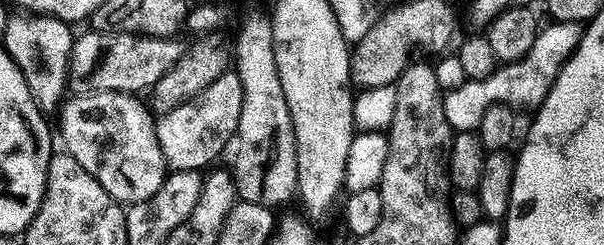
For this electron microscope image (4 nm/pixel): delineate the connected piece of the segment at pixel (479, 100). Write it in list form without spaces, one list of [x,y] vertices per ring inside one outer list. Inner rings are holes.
[[[555,22],[550,26],[543,25],[538,31],[532,48],[517,62],[507,62],[499,65],[488,76],[471,78],[459,87],[445,91],[442,100],[442,111],[446,113],[448,124],[458,132],[477,131],[480,120],[488,108],[499,104],[521,108],[533,107],[542,102],[552,88],[562,65],[573,55],[578,41],[582,38],[584,29],[580,22]]]

